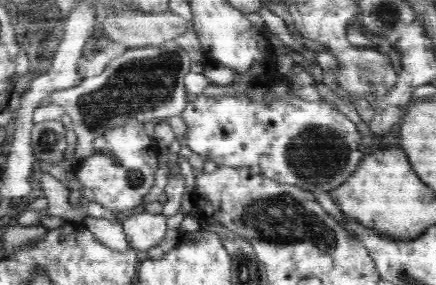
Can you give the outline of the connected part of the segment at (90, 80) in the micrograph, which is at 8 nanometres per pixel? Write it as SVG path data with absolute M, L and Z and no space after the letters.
M168 40L163 46L130 48L114 58L102 74L85 78L80 85L48 94L50 102L63 106L72 120L80 120L82 114L82 128L86 134L82 134L82 140L76 143L71 161L73 171L76 173L77 166L95 154L93 143L98 136L94 136L94 122L98 122L98 134L102 135L126 122L158 123L172 116L181 116L190 100L183 81L184 75L190 72L190 64L190 56L176 41Z

